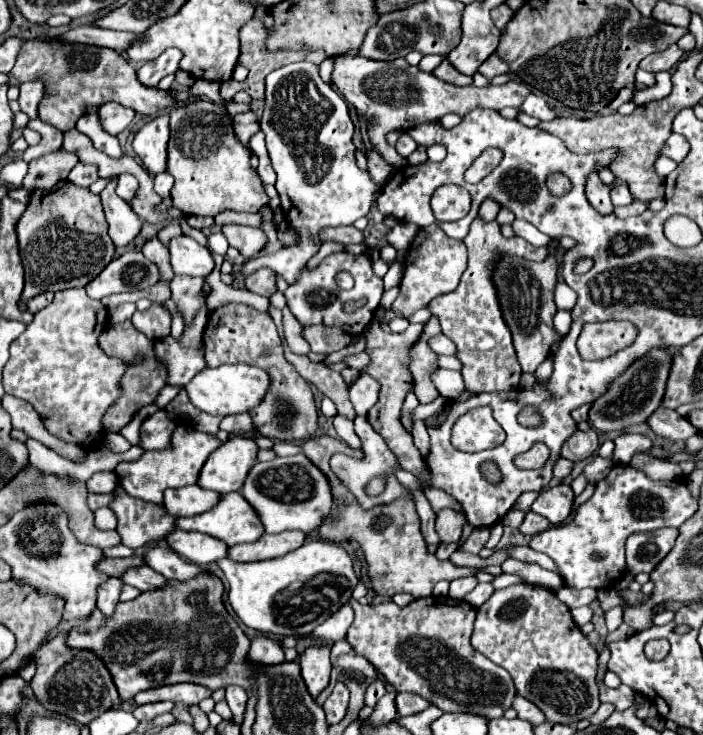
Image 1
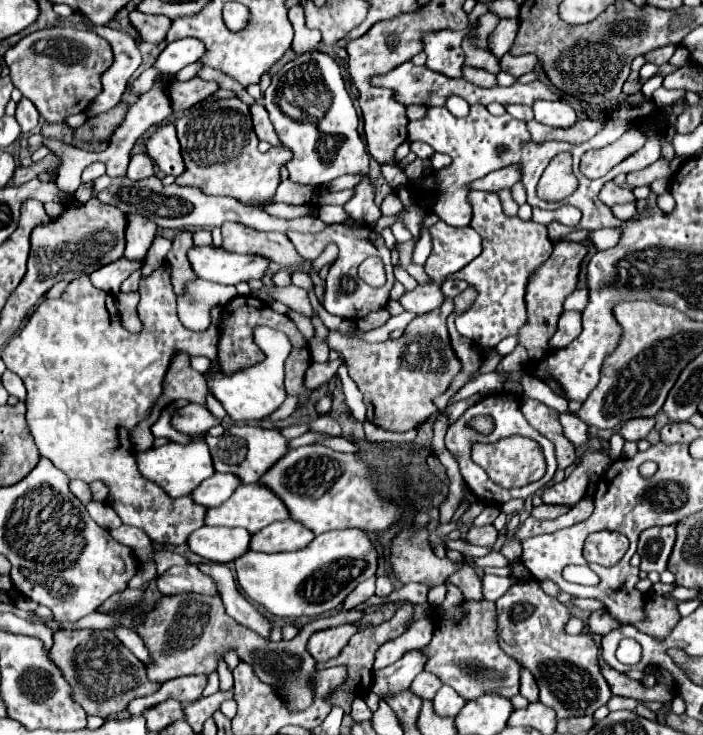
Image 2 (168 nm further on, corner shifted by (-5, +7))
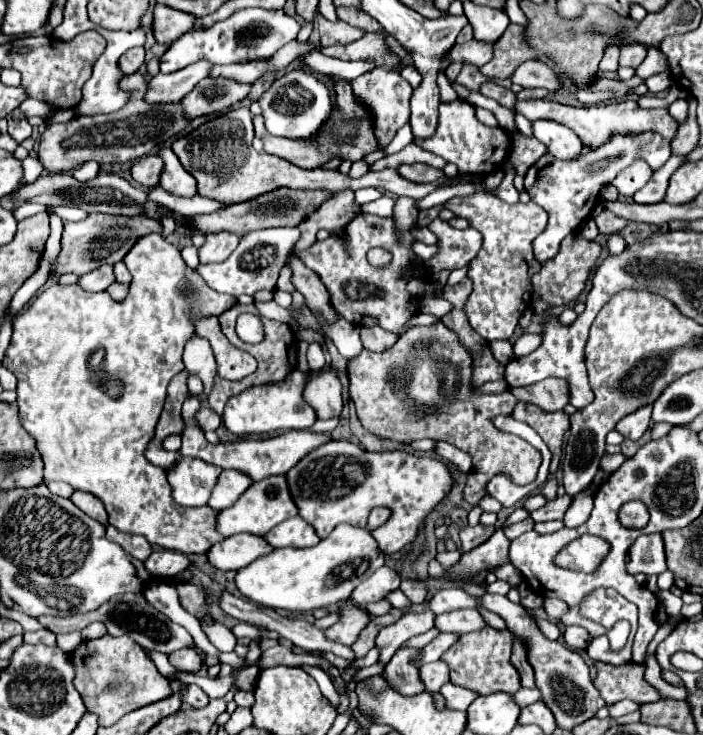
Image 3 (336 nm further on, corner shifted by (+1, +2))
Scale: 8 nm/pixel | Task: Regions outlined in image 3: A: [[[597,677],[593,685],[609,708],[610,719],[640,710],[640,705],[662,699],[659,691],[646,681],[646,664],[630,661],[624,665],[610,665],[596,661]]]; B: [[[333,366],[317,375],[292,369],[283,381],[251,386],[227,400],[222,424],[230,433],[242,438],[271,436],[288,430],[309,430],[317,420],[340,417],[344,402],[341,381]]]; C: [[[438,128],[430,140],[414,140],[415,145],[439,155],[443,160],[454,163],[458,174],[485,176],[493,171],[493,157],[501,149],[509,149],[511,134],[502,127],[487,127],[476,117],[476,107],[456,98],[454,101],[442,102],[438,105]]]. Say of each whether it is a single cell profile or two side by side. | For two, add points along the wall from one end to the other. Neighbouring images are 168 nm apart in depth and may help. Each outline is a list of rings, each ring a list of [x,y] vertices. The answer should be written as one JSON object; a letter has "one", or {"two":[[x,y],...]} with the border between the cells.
{"A":{"two":[[607,705],[627,698],[633,700],[639,706]]},"B":{"two":[[311,373],[301,393],[303,399],[314,410],[318,419]]},"C":"one"}

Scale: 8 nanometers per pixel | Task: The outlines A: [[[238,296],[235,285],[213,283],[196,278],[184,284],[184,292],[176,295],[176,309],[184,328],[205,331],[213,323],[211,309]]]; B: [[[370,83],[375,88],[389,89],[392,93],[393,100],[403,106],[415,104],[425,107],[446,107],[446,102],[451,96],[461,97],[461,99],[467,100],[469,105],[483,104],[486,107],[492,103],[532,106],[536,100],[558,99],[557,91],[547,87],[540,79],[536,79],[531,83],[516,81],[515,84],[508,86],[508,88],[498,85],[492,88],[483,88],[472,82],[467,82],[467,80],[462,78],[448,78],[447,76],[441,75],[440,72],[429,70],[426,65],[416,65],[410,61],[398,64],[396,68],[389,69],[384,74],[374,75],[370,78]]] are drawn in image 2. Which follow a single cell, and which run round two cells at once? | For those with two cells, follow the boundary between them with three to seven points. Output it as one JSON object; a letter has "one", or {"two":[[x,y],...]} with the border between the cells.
{"A":"one","B":"one"}

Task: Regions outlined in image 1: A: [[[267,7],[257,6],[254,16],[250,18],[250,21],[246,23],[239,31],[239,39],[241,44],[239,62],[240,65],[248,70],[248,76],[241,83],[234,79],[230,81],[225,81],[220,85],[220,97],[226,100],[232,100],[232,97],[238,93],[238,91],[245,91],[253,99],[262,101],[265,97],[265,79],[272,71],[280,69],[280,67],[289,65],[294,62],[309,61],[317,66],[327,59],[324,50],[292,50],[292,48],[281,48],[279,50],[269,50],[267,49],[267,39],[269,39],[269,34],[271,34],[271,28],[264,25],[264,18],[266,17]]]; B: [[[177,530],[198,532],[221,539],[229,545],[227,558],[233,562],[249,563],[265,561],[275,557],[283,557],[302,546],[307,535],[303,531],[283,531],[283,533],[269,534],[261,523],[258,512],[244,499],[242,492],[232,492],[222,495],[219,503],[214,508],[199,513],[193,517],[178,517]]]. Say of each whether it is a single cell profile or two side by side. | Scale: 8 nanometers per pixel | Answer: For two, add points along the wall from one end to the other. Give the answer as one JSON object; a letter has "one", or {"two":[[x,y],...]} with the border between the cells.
{"A":"one","B":{"two":[[264,531],[256,540],[232,544],[229,547]]}}

